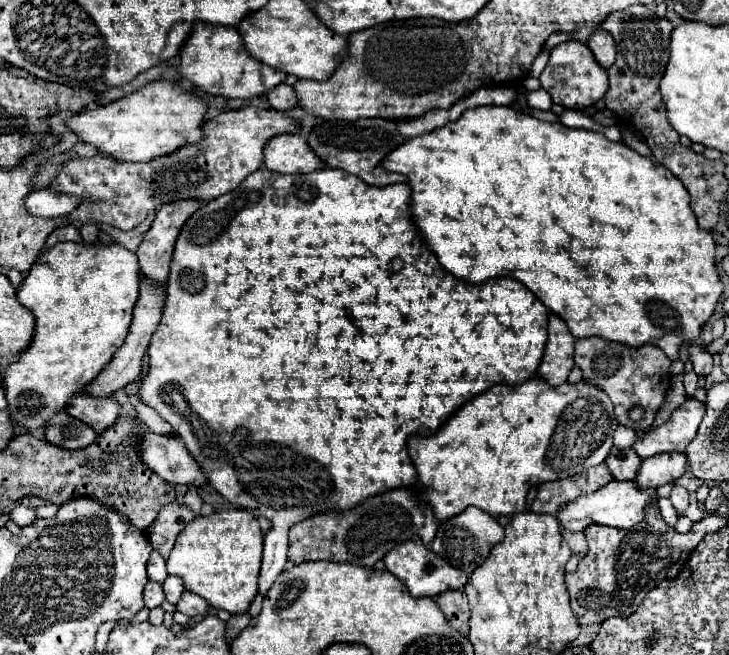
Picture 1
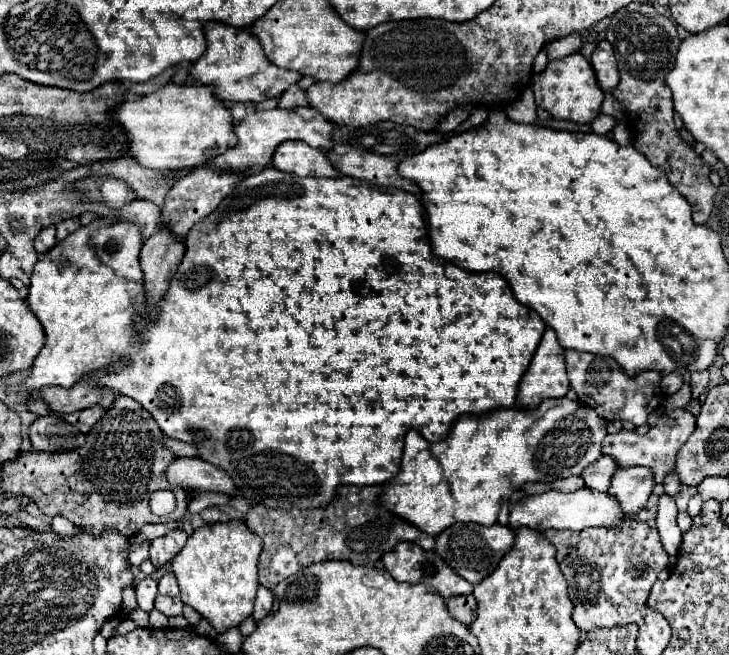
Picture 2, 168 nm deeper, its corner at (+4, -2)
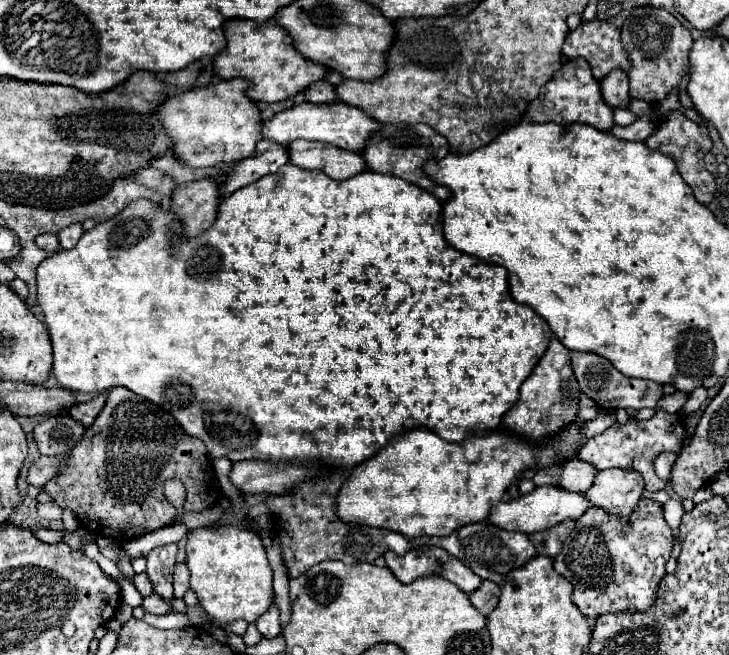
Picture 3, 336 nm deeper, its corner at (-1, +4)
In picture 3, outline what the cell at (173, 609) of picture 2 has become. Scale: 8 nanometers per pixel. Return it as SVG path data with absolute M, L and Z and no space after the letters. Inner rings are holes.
M152 594L142 600L142 608L148 614L168 614L172 610L172 604L168 604L168 600L162 600L158 594Z

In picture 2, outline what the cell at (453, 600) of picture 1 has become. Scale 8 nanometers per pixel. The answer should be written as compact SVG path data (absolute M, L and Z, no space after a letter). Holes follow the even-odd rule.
M471 594L469 596L455 596L455 598L447 600L449 614L465 626L469 626L475 620L475 604L477 602Z

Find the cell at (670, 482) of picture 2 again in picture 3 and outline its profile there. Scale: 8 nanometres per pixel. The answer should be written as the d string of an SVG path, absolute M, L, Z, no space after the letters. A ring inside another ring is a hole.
M662 452L662 456L654 460L654 470L662 480L670 478L670 470L672 470L672 464L676 462L676 456L678 456L676 452Z

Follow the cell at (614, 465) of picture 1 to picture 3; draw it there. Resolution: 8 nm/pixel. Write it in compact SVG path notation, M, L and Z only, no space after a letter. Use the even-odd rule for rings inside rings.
M574 458L564 466L558 488L564 488L568 492L586 492L592 486L594 476L596 476L596 470L590 464Z

